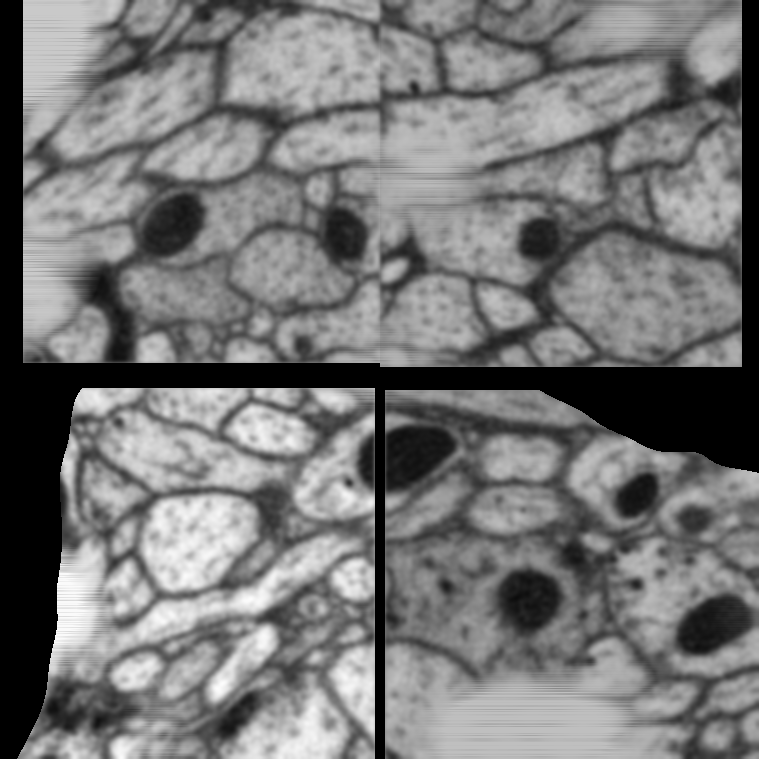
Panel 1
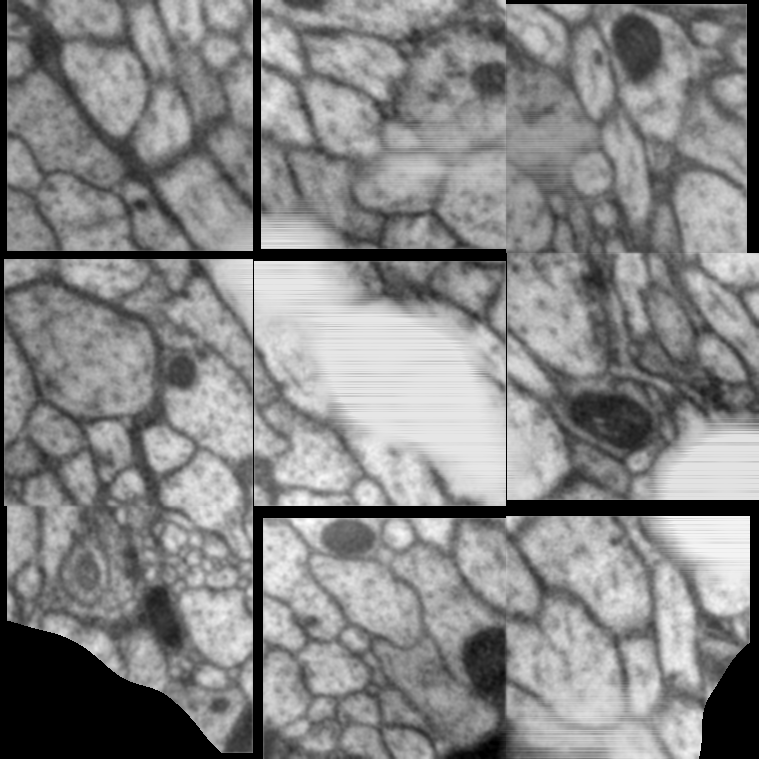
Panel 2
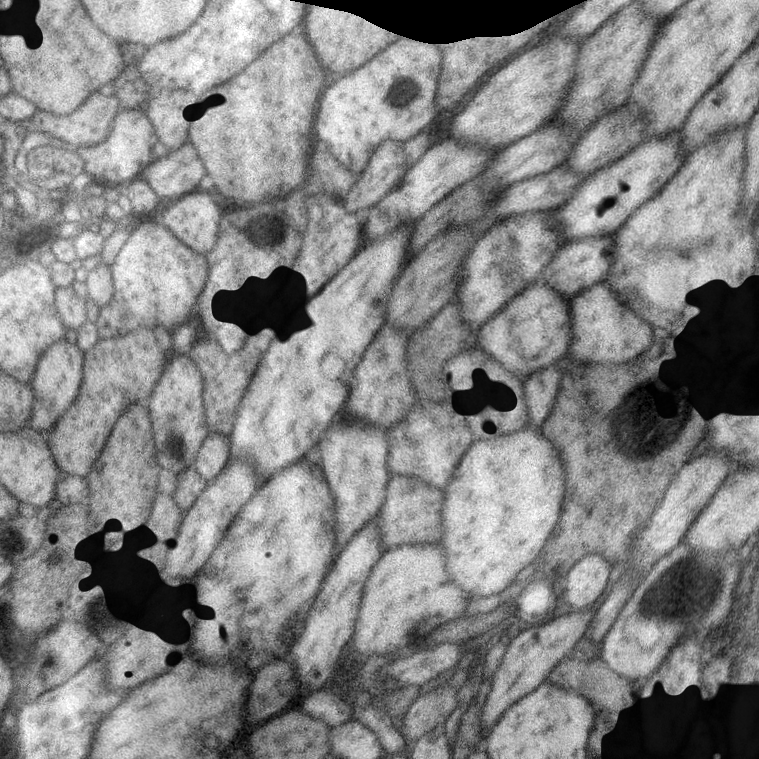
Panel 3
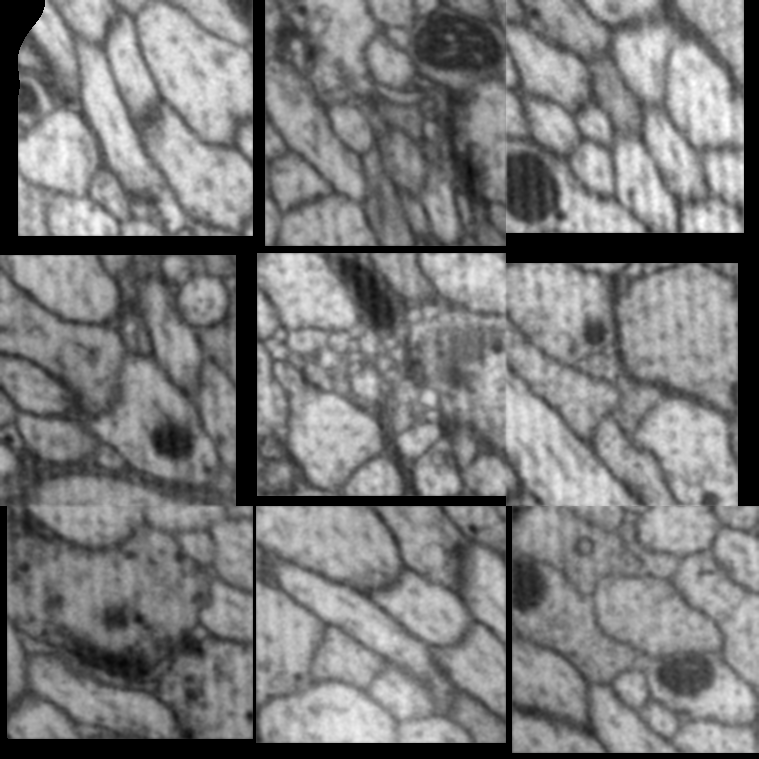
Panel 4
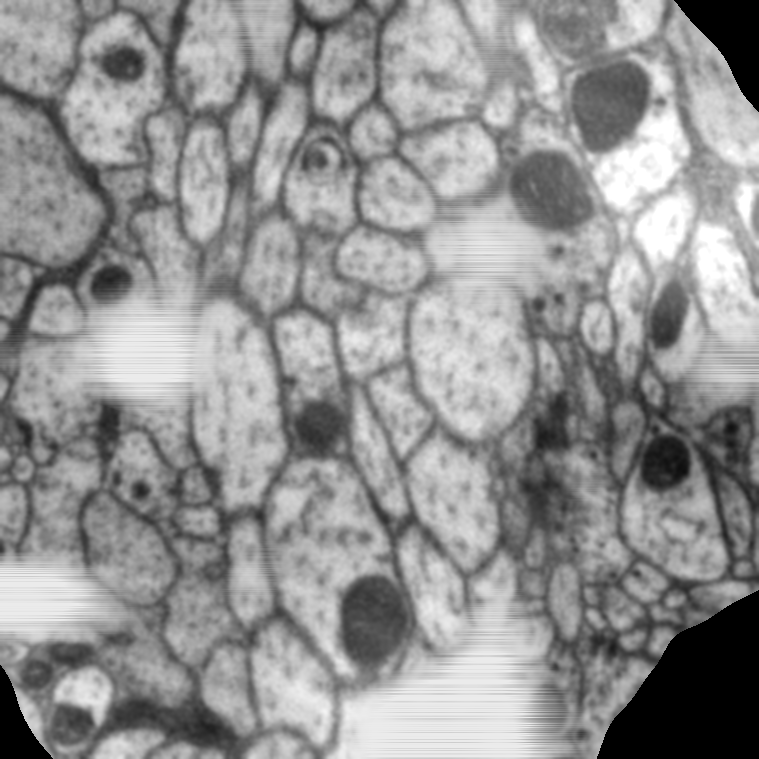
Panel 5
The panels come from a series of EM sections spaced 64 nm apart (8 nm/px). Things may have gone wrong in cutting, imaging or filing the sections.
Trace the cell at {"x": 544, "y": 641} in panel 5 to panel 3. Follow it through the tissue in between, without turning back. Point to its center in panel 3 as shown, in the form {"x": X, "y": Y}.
{"x": 350, "y": 742}

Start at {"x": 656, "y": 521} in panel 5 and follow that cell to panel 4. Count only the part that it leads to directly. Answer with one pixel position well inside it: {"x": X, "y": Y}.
{"x": 326, "y": 241}

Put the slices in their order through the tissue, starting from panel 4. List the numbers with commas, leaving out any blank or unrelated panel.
4, 2, 1, 3, 5

